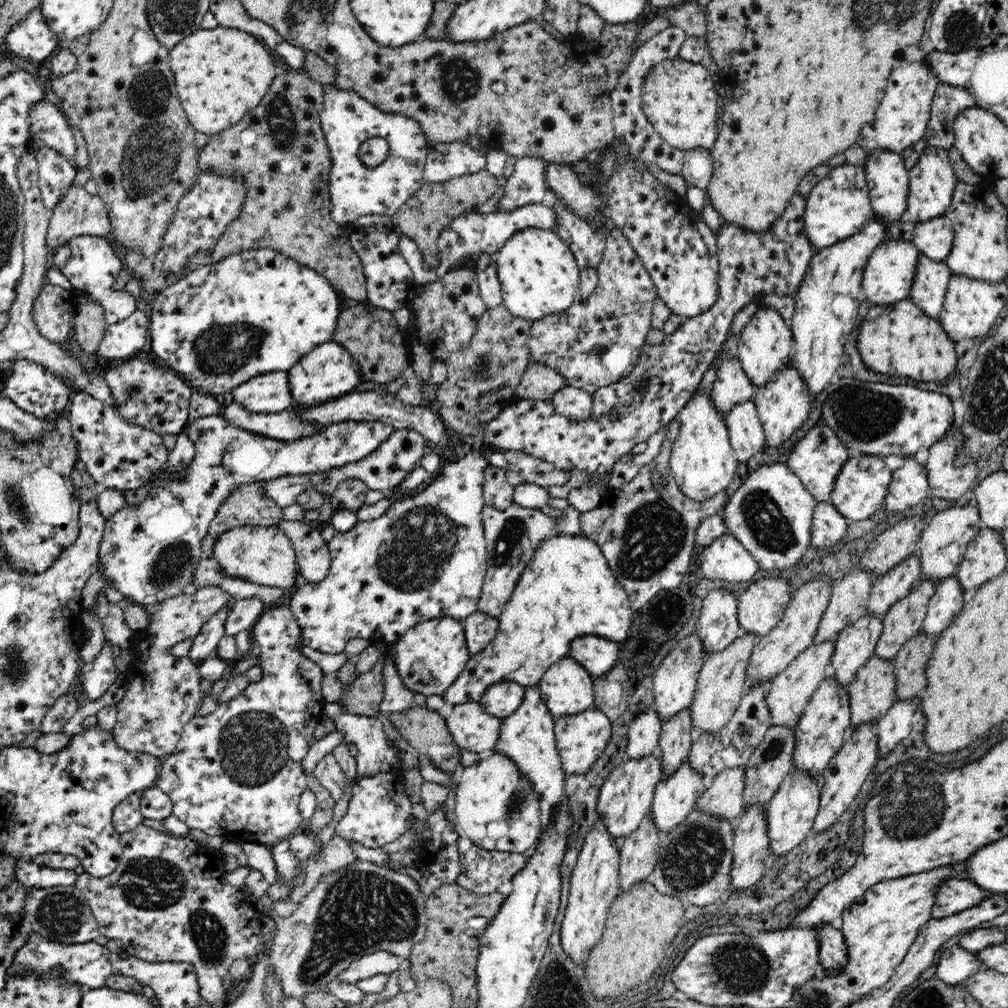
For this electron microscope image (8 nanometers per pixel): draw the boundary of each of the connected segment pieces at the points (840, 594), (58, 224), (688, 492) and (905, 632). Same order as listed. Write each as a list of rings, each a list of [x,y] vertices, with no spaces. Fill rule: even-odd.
[[[852,571],[832,584],[830,602],[820,620],[813,644],[833,641],[841,630],[866,613],[874,578],[868,571]]]
[[[72,184],[66,186],[58,203],[49,214],[49,224],[46,234],[46,251],[54,254],[56,249],[77,236],[97,236],[110,239],[110,219],[108,219],[108,207],[98,195],[86,192],[84,187]]]
[[[704,389],[704,392],[695,394],[684,409],[680,410],[680,434],[674,441],[669,462],[678,489],[695,502],[706,502],[716,493],[726,490],[739,463],[724,425],[724,415],[716,411],[710,396],[710,390]]]
[[[922,580],[917,589],[887,610],[882,618],[882,634],[875,646],[874,656],[893,661],[900,647],[921,632],[928,603],[936,587],[936,582]]]

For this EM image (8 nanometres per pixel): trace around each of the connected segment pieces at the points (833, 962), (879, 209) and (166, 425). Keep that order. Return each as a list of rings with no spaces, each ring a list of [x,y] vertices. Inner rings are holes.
[[[824,924],[814,929],[817,929],[819,938],[819,962],[823,970],[832,975],[843,971],[849,957],[844,935],[831,924]]]
[[[876,151],[867,155],[866,182],[872,216],[882,223],[897,223],[907,210],[909,171],[899,154]]]
[[[132,360],[122,364],[105,374],[106,383],[118,403],[117,412],[130,424],[137,424],[162,436],[185,432],[188,420],[188,410],[191,395],[195,392],[178,376],[164,372],[162,368],[154,368],[152,362],[146,360]]]

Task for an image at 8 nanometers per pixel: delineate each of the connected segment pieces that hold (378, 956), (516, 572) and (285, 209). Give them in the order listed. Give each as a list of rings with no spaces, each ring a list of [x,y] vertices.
[[[378,951],[352,960],[352,964],[336,976],[337,982],[358,986],[362,980],[376,975],[389,975],[398,970],[398,957],[390,952]]]
[[[552,497],[549,501],[550,507],[562,512],[561,518],[551,518],[544,514],[541,509],[531,510],[515,503],[504,512],[487,505],[483,507],[481,518],[485,541],[487,542],[488,568],[483,582],[482,594],[477,602],[480,612],[495,619],[502,614],[504,605],[514,592],[516,583],[543,540],[558,535],[582,536],[580,513],[569,504],[569,500]]]
[[[303,67],[279,69],[268,92],[262,96],[260,104],[252,108],[236,124],[211,135],[205,146],[199,150],[197,165],[200,172],[216,173],[220,177],[234,177],[234,179],[242,177],[242,183],[246,187],[242,210],[238,218],[234,218],[224,228],[224,232],[212,250],[212,263],[242,250],[270,248],[315,270],[328,279],[342,297],[364,302],[367,298],[364,271],[358,255],[354,253],[348,241],[352,226],[336,224],[330,217],[328,190],[330,151],[319,119],[326,88],[327,85],[314,80]]]

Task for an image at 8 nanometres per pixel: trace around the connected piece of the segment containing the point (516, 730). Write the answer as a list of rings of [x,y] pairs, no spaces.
[[[538,685],[525,687],[525,697],[520,708],[501,719],[500,734],[494,746],[494,752],[506,755],[524,775],[524,779],[528,779],[532,785],[532,791],[540,803],[540,825],[543,831],[549,827],[553,816],[560,810],[565,800],[562,792],[564,792],[567,775],[562,768],[555,743],[555,721],[540,697],[540,687]]]

